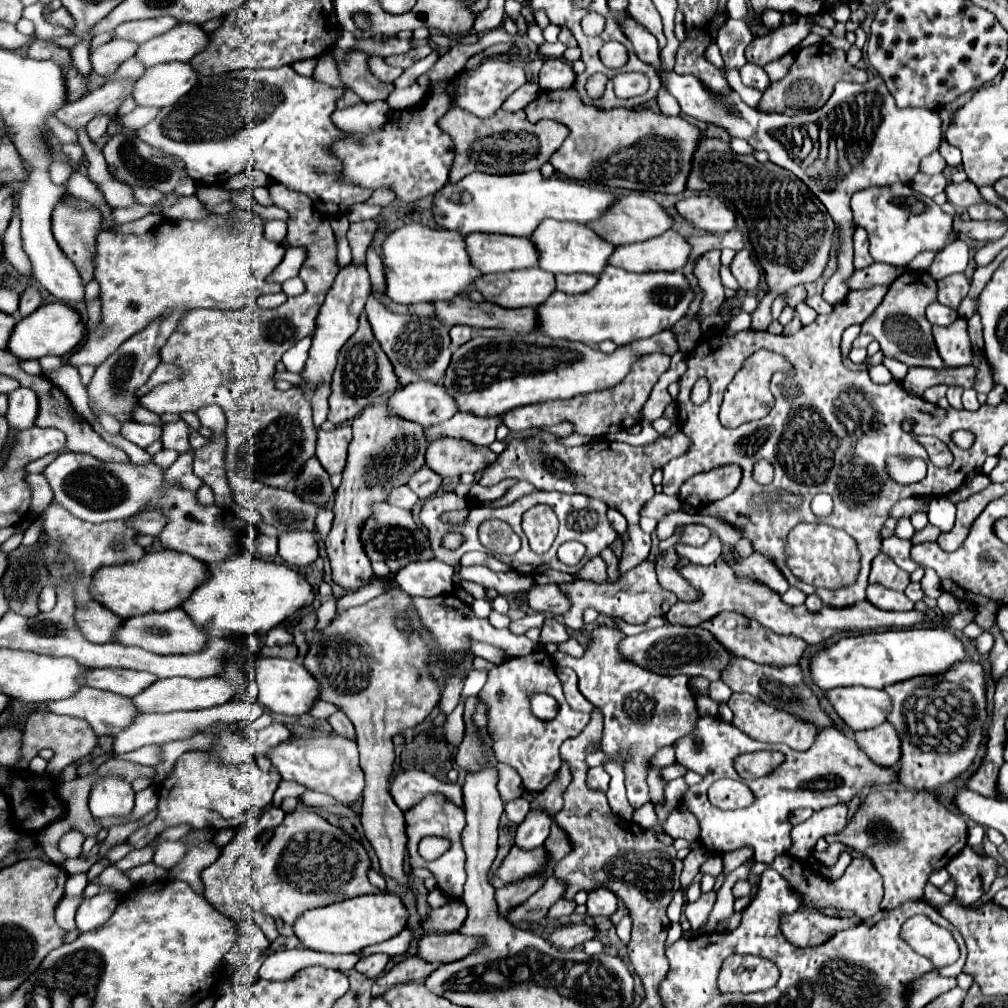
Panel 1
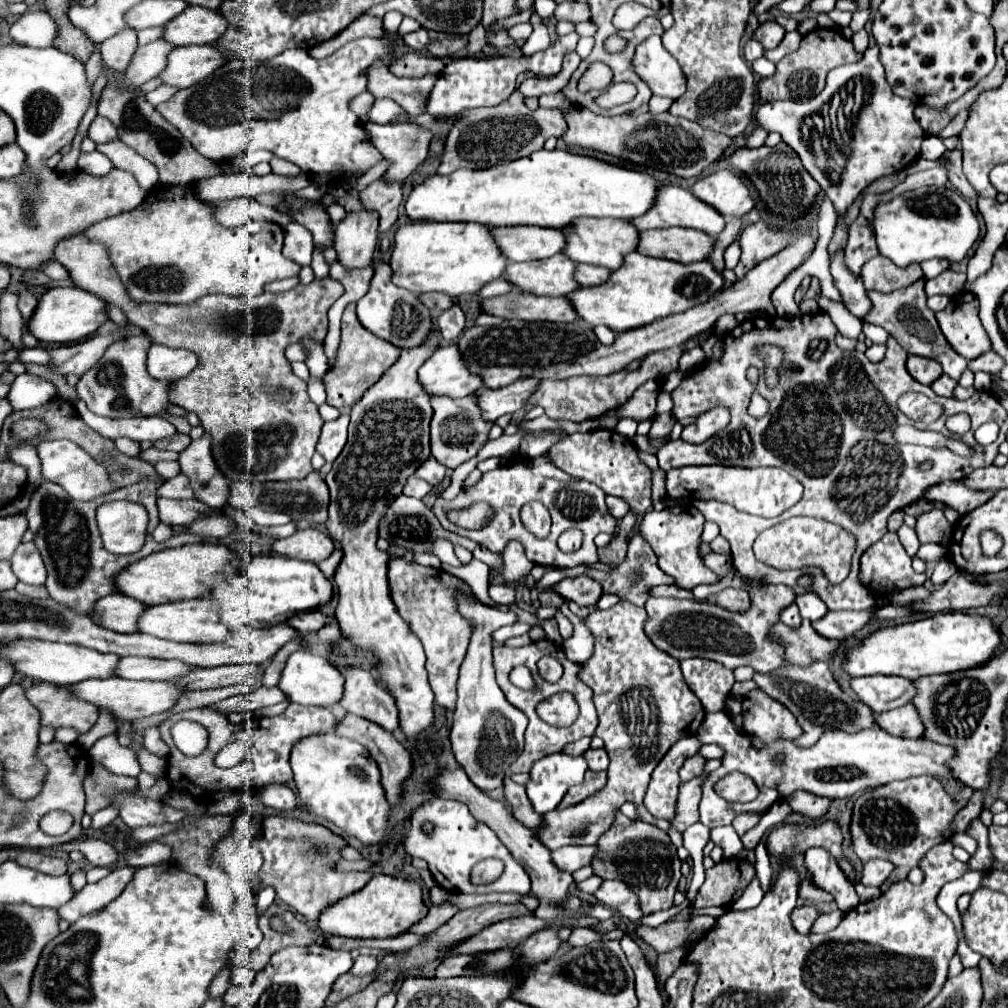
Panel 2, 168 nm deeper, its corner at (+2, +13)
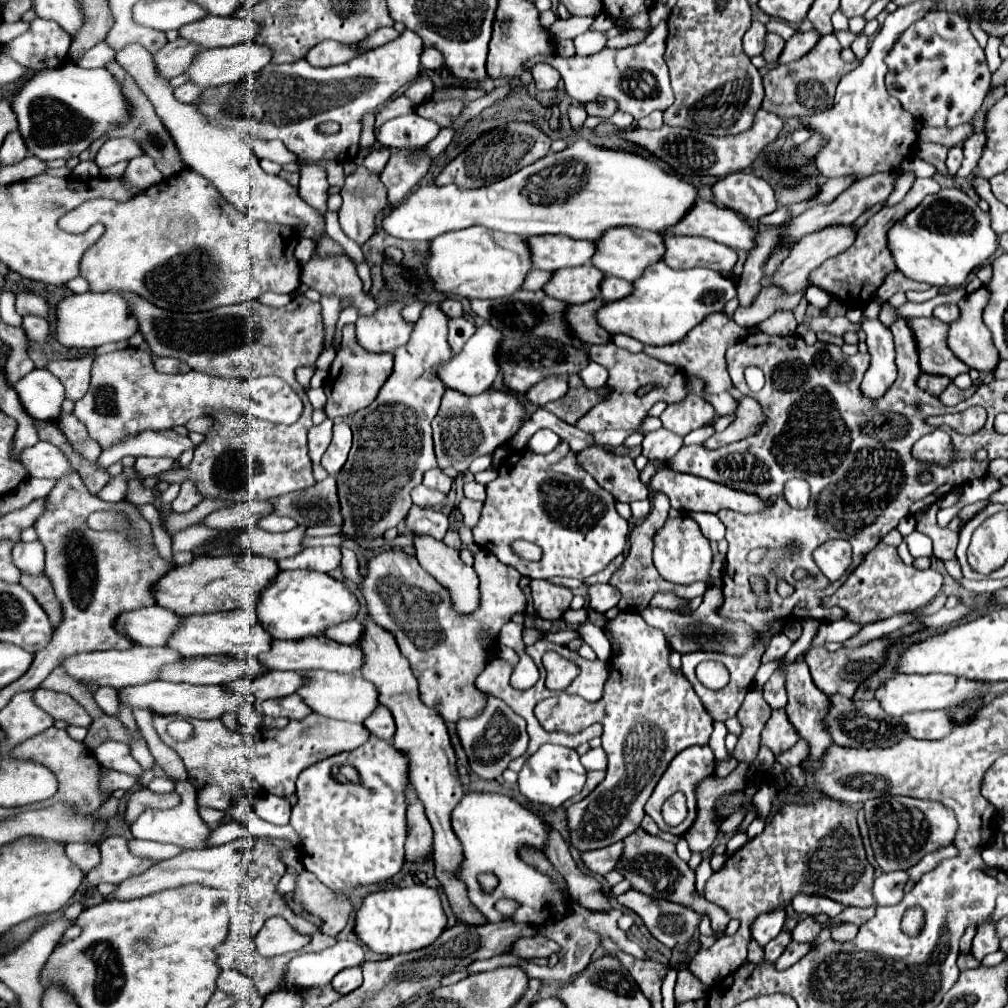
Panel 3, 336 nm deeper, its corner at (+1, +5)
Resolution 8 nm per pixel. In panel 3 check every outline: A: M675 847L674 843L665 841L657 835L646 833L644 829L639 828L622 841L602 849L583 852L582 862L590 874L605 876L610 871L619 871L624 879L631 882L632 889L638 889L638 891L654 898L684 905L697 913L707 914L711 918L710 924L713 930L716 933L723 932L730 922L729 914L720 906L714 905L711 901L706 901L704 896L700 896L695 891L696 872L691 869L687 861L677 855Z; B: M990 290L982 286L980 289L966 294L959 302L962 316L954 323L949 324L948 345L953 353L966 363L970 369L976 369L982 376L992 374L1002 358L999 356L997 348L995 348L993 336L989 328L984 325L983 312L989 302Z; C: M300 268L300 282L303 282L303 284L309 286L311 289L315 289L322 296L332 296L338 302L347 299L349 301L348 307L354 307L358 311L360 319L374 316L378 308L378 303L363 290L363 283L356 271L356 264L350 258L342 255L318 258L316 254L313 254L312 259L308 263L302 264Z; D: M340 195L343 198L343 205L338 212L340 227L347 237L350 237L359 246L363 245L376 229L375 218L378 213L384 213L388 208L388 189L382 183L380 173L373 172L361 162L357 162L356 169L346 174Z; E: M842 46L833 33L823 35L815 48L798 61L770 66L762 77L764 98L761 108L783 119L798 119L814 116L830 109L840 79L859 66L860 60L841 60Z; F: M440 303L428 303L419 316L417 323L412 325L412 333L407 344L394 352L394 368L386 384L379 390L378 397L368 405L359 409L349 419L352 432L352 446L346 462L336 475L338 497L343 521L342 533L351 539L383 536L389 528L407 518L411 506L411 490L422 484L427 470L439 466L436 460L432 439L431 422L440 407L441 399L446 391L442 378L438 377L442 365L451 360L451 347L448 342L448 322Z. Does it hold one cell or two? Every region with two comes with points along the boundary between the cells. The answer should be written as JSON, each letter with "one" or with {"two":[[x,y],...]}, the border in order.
{"A":{"two":[[622,840],[622,854],[615,866],[616,869]]},"B":"one","C":"one","D":"one","E":"one","F":"one"}

